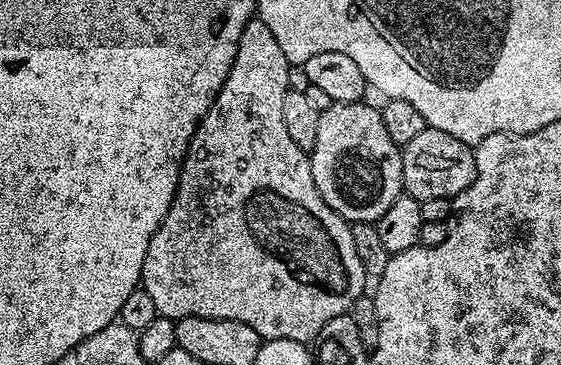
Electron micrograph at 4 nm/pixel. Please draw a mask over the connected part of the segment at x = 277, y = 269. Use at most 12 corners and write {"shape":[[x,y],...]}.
{"shape":[[256,17],[140,286],[312,344],[366,290]]}

